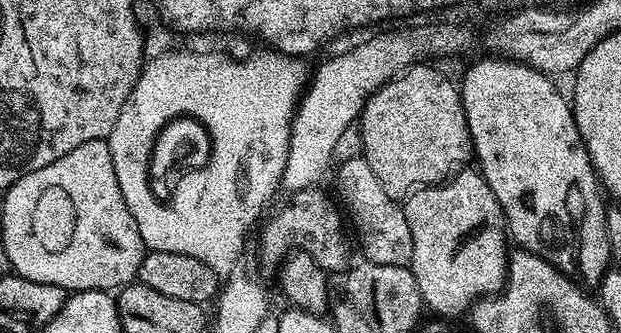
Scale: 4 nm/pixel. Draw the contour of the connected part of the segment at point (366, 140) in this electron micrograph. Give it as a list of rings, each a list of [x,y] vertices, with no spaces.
[[[420,64],[411,66],[403,74],[398,74],[397,77],[391,78],[384,84],[372,98],[363,105],[363,113],[357,123],[359,134],[363,137],[363,153],[362,157],[369,164],[369,168],[373,168],[373,176],[377,176],[377,180],[381,180],[381,188],[385,188],[385,192],[389,192],[389,196],[393,196],[397,200],[406,200],[414,190],[419,190],[423,186],[436,186],[438,182],[445,182],[453,174],[459,173],[468,165],[467,161],[472,161],[473,147],[471,145],[471,133],[469,132],[469,124],[465,120],[465,108],[460,91],[442,74],[439,70],[434,70],[434,65]]]

